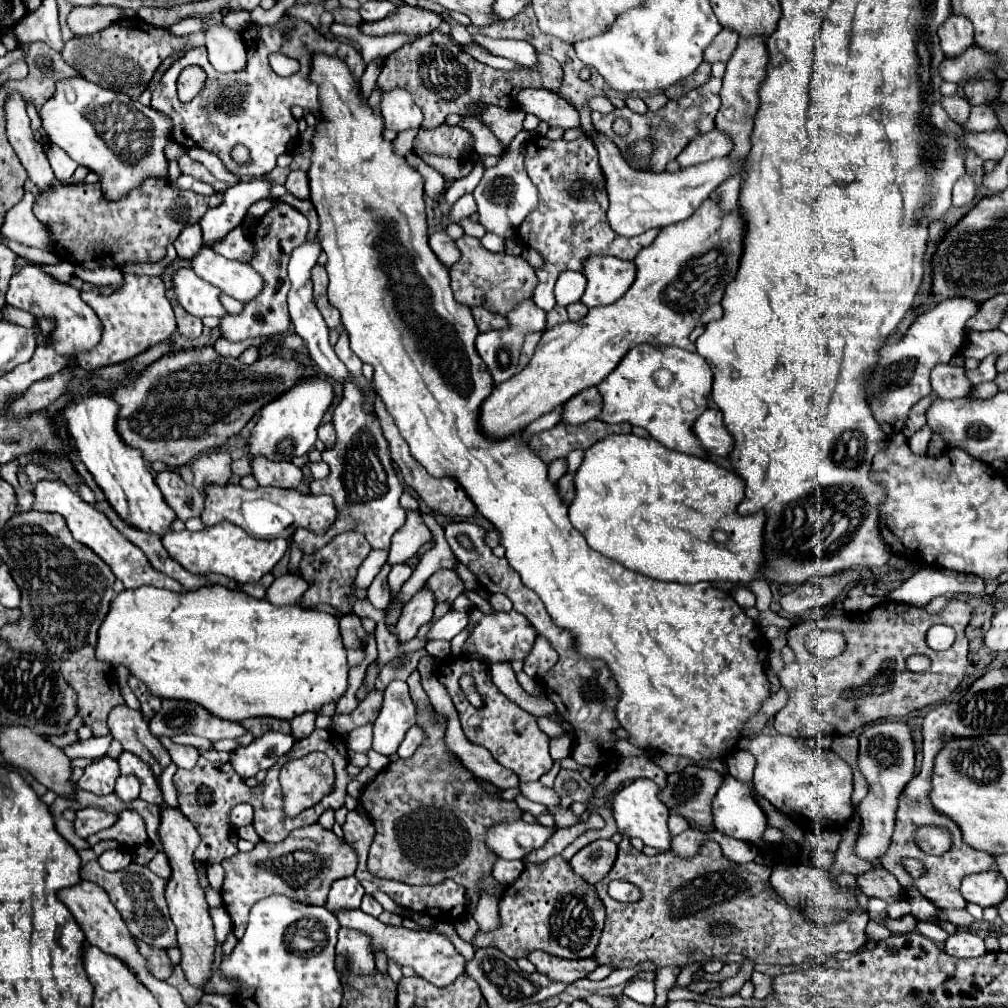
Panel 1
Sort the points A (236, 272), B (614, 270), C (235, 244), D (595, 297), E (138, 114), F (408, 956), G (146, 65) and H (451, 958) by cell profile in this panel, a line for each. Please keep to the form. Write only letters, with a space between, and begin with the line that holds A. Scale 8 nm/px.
A
B D
C
E
F H
G

